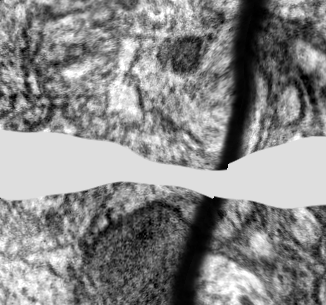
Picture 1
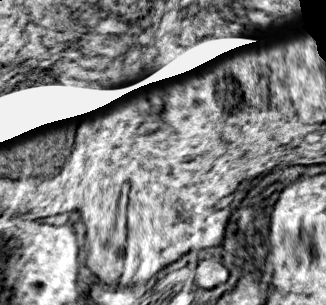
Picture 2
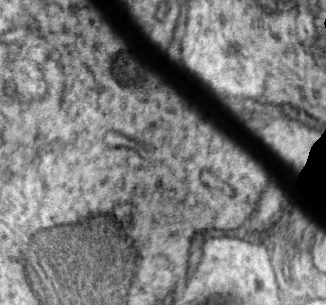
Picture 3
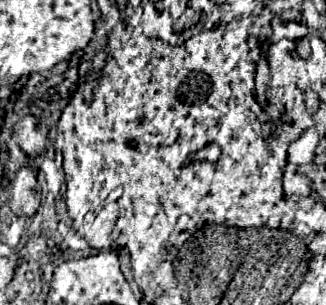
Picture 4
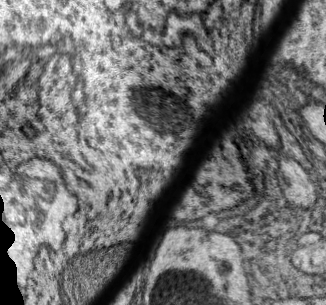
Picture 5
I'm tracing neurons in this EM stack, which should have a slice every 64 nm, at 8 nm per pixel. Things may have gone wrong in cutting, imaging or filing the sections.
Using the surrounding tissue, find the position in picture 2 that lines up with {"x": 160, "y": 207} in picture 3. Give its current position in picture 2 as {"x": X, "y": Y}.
{"x": 96, "y": 159}

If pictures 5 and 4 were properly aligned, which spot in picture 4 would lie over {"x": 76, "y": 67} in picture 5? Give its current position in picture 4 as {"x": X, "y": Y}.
{"x": 260, "y": 51}

